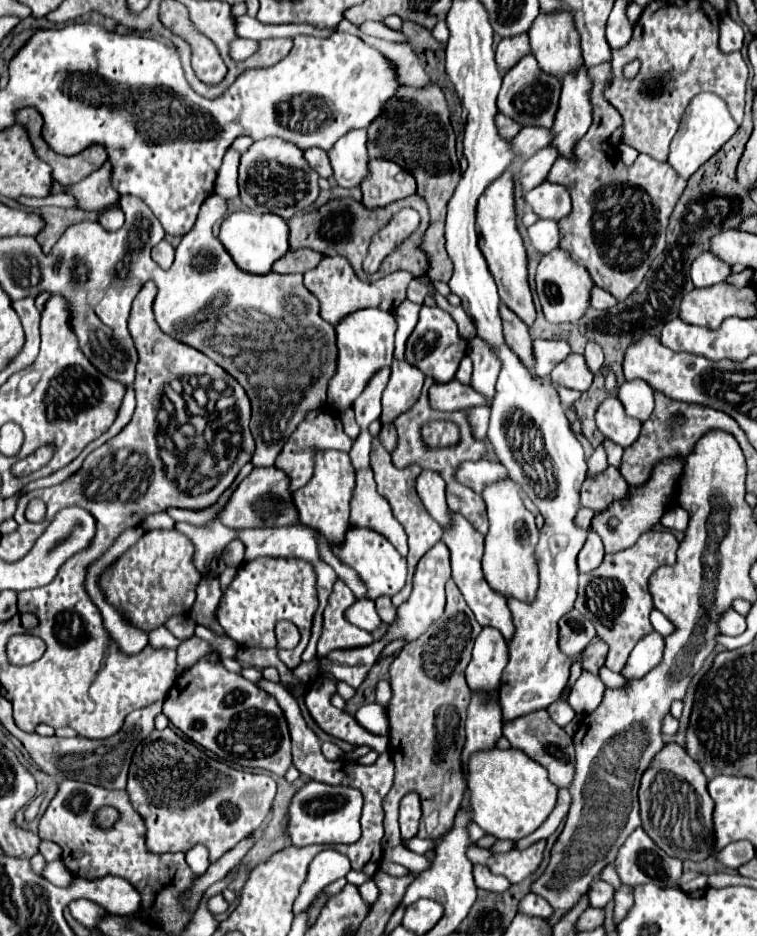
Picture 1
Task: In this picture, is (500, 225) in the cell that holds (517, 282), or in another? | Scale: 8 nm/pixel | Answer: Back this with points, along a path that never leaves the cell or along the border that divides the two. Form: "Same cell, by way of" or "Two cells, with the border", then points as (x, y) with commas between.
Same cell, by way of (516, 281)

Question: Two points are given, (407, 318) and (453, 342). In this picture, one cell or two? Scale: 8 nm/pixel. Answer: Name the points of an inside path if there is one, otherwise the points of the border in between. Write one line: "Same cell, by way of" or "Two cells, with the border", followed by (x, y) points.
Two cells, with the border (404, 358), (407, 339), (411, 336), (413, 329), (417, 326), (419, 315), (423, 305)

